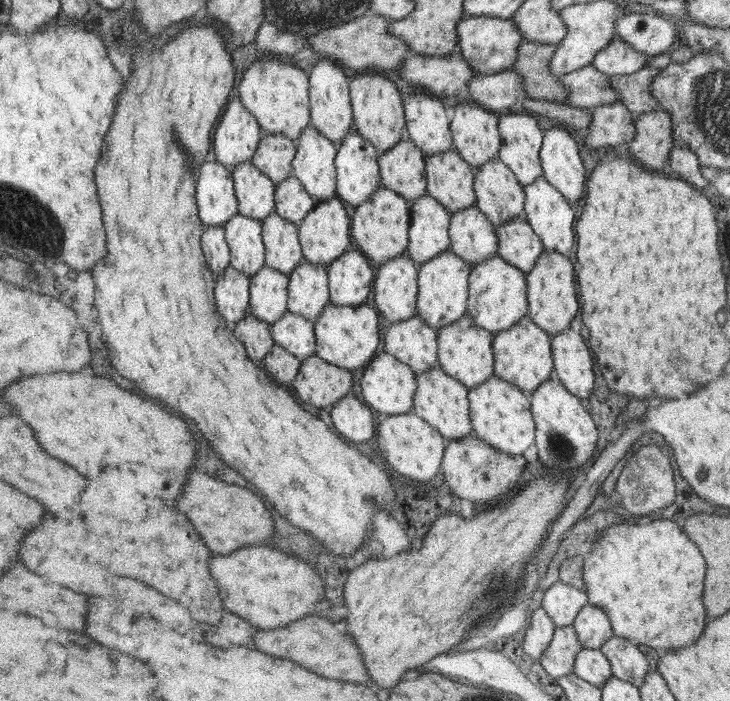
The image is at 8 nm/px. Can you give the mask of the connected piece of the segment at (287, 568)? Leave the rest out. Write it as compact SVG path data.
M271 544L247 546L214 560L214 578L228 608L258 629L274 629L317 614L316 604L325 596L325 582L310 564L279 551Z

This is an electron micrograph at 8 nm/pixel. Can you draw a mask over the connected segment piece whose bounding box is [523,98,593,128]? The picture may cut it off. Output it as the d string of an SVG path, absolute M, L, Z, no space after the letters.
M524 99L523 108L547 116L562 127L586 128L591 123L593 112L584 107L574 107L564 102L549 102L544 99Z

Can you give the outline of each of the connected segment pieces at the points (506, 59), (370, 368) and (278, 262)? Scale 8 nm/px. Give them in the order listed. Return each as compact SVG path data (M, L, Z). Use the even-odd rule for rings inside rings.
M466 16L458 24L458 32L458 51L476 74L491 75L511 69L517 60L519 47L524 41L521 30L512 19Z
M386 352L378 353L378 356L366 365L366 370L360 378L362 396L366 404L375 411L384 412L390 416L412 412L413 397L417 393L416 381L417 378L414 378L410 365Z
M278 213L268 215L262 220L262 236L265 237L266 245L266 266L268 268L276 268L278 272L290 276L290 272L294 272L297 268L298 262L302 260L302 251L300 244L298 244L299 232L294 226L294 222L286 222L286 219Z

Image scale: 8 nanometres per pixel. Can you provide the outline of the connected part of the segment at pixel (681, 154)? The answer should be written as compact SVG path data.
M673 146L669 154L669 168L680 174L682 180L699 189L711 187L710 182L700 173L701 162L698 155L688 147Z

